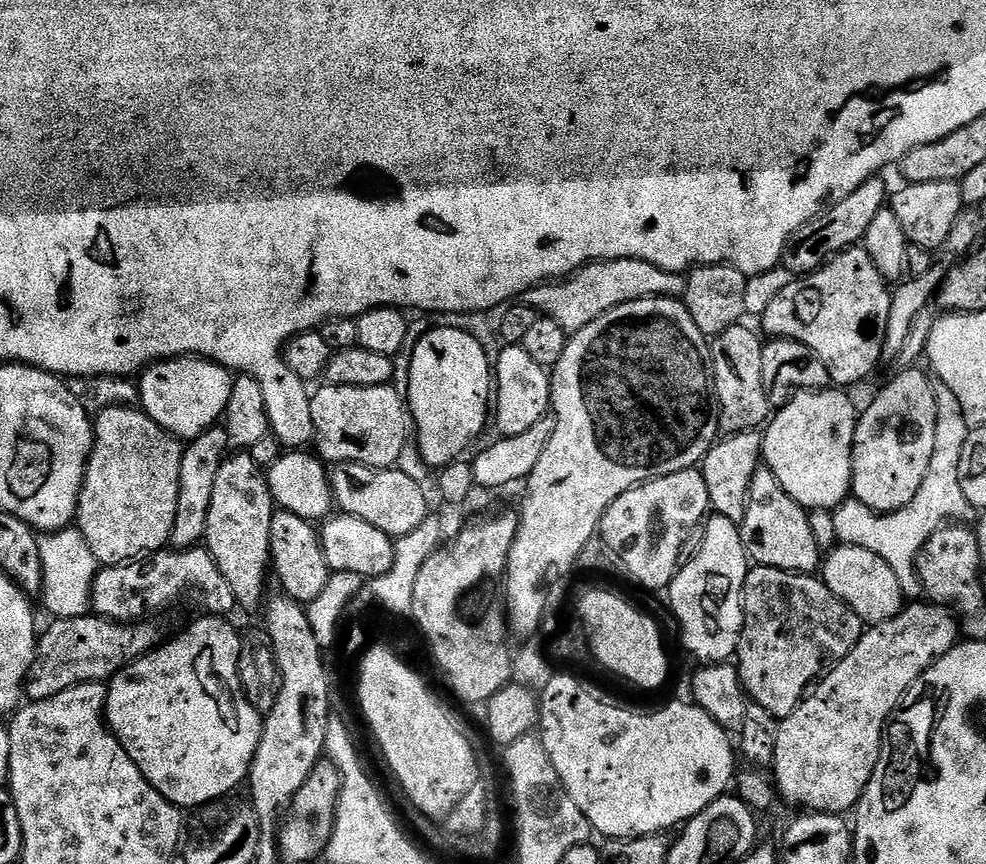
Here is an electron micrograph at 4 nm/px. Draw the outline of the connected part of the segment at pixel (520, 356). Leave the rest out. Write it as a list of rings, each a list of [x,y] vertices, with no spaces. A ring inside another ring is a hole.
[[[504,346],[494,366],[494,424],[501,437],[526,434],[534,422],[549,415],[552,402],[552,382],[549,369],[538,366],[530,354],[519,346]]]

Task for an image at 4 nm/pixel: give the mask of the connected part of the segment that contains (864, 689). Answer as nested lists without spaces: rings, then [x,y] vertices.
[[[920,602],[909,603],[894,618],[890,618],[881,624],[871,625],[864,635],[860,637],[858,646],[854,646],[854,650],[850,650],[850,654],[846,654],[846,658],[842,658],[834,665],[831,671],[815,685],[814,691],[811,694],[805,695],[800,705],[789,716],[785,716],[780,720],[778,742],[776,743],[774,758],[770,765],[770,772],[773,772],[771,772],[771,775],[774,777],[774,788],[778,793],[779,799],[781,796],[788,804],[801,804],[801,809],[809,812],[831,812],[833,814],[851,813],[856,805],[860,803],[862,794],[866,790],[866,786],[876,769],[876,763],[880,761],[880,750],[886,735],[888,721],[892,713],[900,707],[900,699],[907,694],[910,686],[914,686],[914,682],[918,682],[921,674],[927,668],[930,668],[935,660],[940,660],[949,650],[956,647],[958,637],[961,635],[959,623],[957,623],[947,608],[941,608],[931,602],[923,602],[924,604],[916,603]]]

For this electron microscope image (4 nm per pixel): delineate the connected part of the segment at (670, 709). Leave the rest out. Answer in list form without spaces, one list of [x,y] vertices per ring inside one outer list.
[[[556,675],[539,693],[538,703],[538,735],[562,786],[593,829],[608,840],[635,840],[638,836],[667,833],[667,828],[675,829],[692,820],[719,796],[725,795],[731,784],[733,787],[738,772],[733,737],[695,703],[668,704],[649,716],[632,716],[628,708],[603,704],[598,697],[591,696],[587,686],[579,684],[574,677]]]

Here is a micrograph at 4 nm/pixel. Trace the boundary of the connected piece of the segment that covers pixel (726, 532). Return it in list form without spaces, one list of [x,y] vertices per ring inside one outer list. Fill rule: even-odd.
[[[709,515],[703,532],[704,541],[700,549],[689,560],[687,557],[683,561],[682,567],[672,577],[666,595],[680,623],[685,650],[694,659],[700,660],[696,662],[701,665],[723,664],[735,657],[744,629],[744,587],[750,561],[748,551],[742,546],[740,525],[730,522],[730,518]]]

